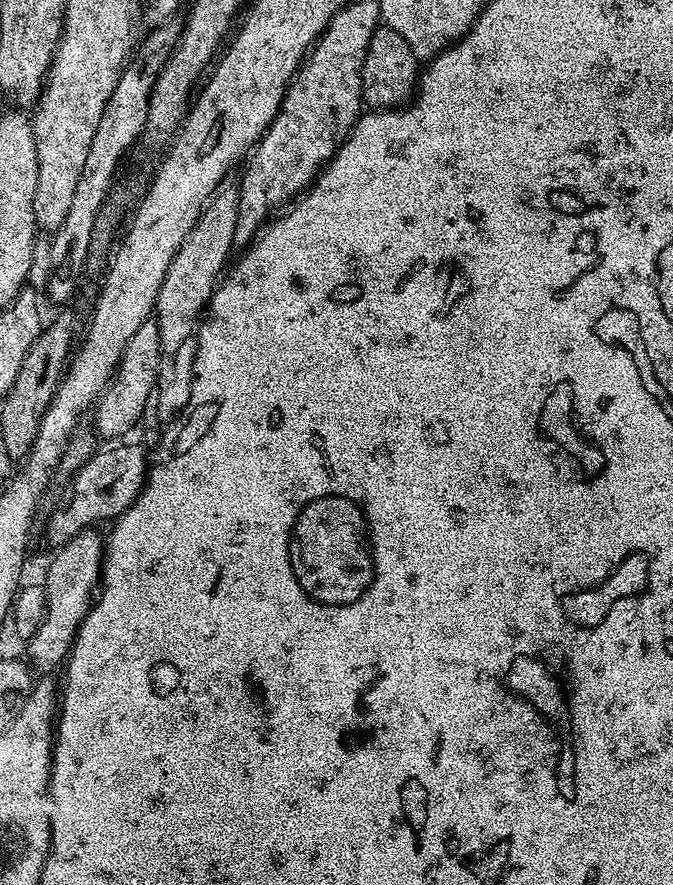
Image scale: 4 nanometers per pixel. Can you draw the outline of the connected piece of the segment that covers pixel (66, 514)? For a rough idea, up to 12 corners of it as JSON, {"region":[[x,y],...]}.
{"region":[[140,444],[95,451],[46,524],[59,548],[126,511],[144,488]]}

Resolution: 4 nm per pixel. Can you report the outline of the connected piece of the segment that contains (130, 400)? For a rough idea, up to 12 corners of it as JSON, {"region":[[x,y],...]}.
{"region":[[159,326],[126,342],[95,405],[108,442],[141,423],[158,378]]}

